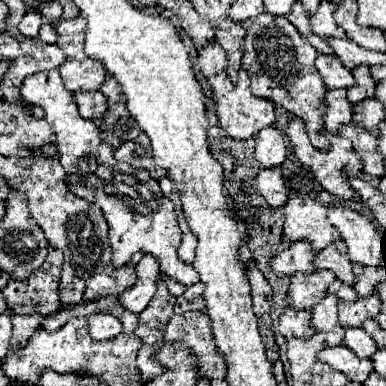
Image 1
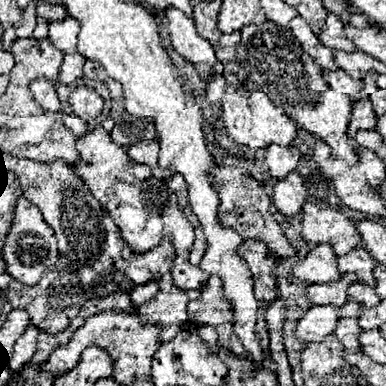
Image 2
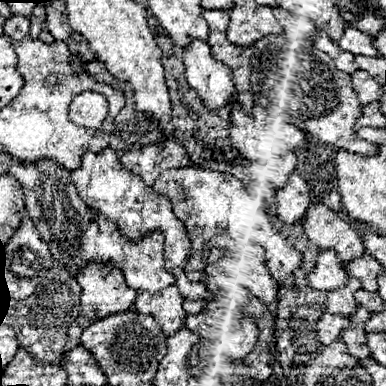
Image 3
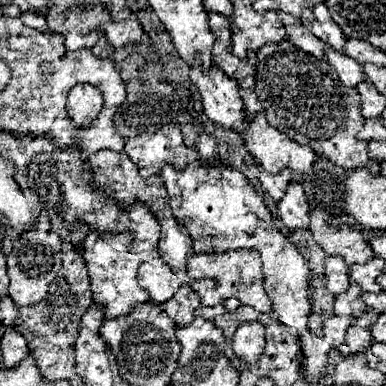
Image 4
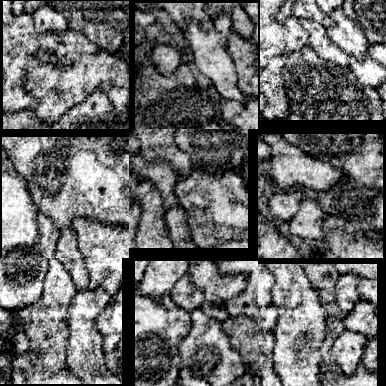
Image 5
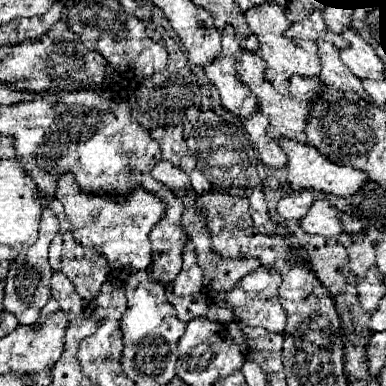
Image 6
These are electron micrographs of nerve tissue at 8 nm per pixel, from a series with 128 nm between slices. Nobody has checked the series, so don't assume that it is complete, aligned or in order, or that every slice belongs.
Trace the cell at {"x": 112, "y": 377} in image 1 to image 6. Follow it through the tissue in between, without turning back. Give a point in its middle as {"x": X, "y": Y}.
{"x": 151, "y": 329}

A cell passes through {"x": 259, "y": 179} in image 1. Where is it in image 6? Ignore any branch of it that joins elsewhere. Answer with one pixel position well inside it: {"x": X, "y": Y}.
{"x": 324, "y": 220}

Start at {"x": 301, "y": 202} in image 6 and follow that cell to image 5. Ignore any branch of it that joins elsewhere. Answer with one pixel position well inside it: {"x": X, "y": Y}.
{"x": 284, "y": 204}

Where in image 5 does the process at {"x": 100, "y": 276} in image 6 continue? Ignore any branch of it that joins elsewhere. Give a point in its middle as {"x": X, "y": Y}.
{"x": 67, "y": 256}

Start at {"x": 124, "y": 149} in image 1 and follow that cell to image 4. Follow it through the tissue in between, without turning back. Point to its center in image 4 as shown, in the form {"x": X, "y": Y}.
{"x": 150, "y": 152}

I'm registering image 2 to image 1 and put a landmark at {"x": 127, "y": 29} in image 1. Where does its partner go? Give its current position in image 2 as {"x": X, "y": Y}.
{"x": 119, "y": 30}

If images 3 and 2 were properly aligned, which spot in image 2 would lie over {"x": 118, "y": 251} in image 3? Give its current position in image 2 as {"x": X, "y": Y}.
{"x": 127, "y": 245}

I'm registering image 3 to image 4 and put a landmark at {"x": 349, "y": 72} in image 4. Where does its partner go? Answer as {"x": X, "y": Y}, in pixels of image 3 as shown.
{"x": 357, "y": 70}

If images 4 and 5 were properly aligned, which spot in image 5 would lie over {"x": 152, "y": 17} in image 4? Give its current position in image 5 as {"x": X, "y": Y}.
{"x": 165, "y": 22}

